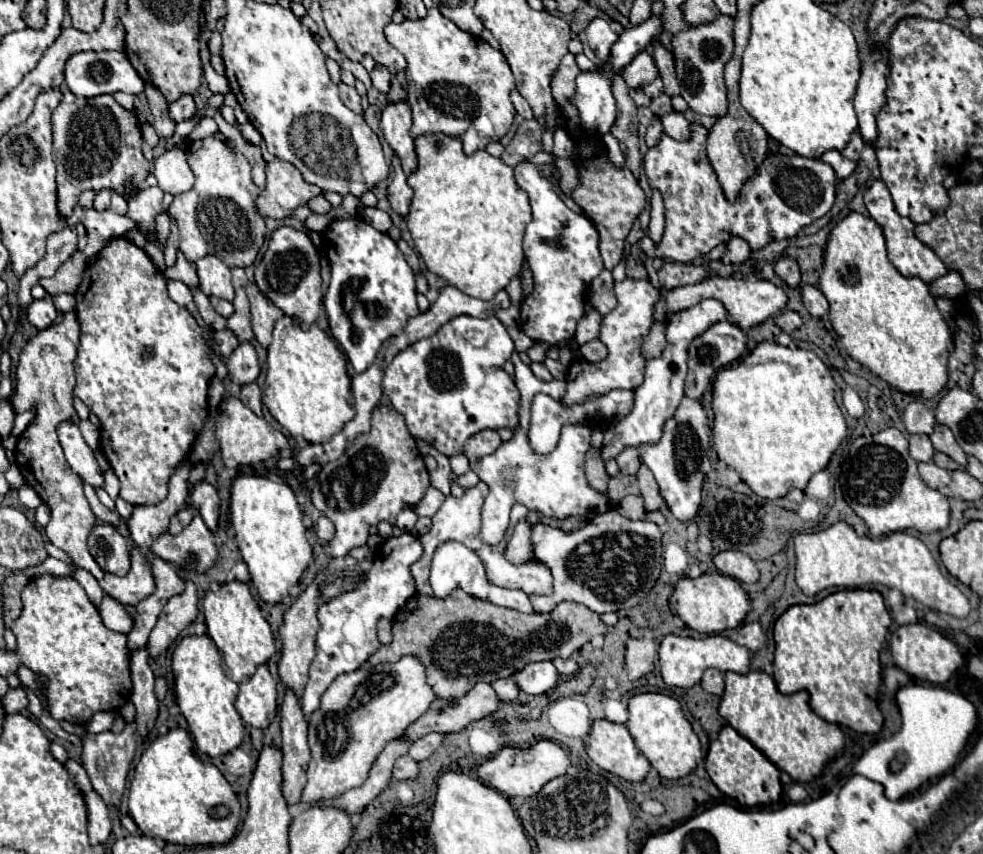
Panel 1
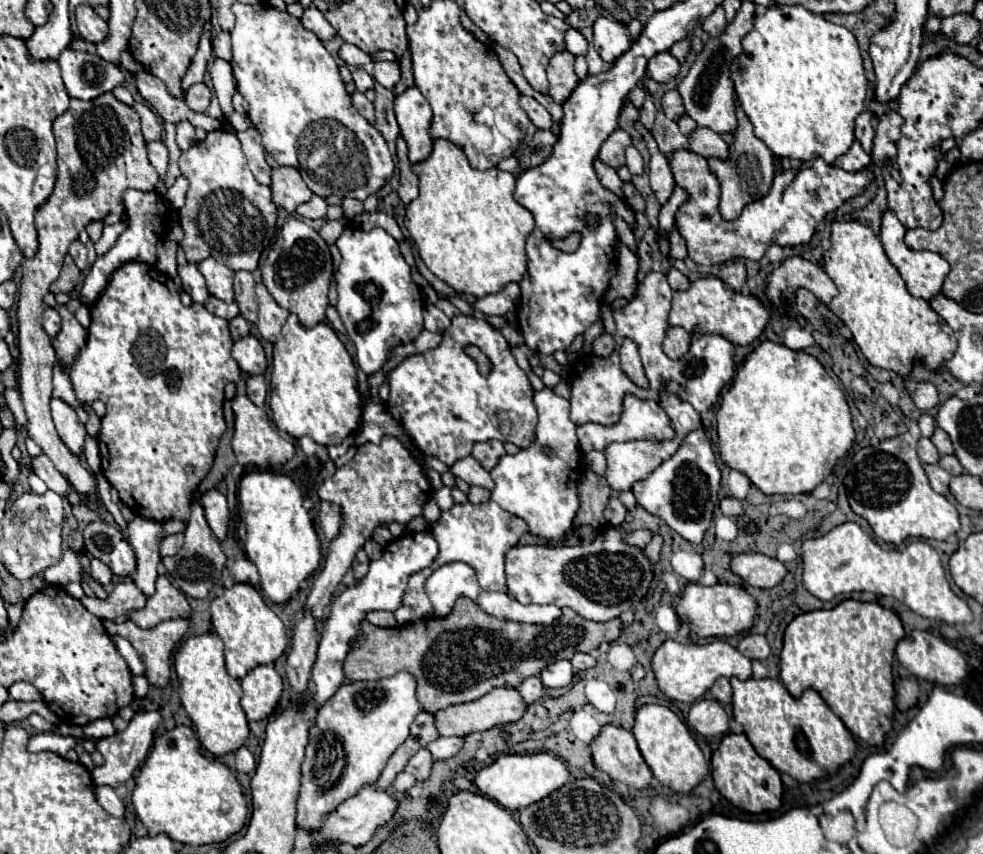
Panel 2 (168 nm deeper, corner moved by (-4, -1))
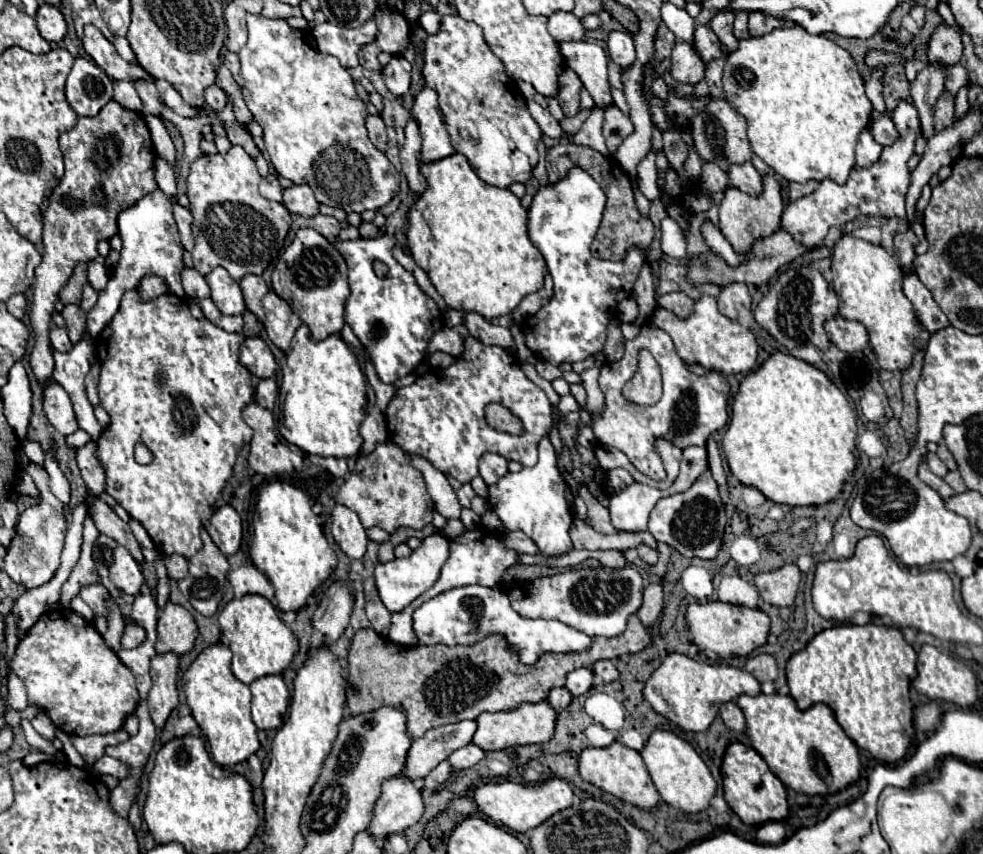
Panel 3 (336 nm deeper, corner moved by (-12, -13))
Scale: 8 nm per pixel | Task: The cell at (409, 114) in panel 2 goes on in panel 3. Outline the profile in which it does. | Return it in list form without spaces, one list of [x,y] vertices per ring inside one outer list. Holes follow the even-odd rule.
[[[429,87],[419,91],[411,109],[411,119],[417,121],[423,137],[423,149],[421,149],[423,163],[433,163],[455,153],[439,113],[435,91],[431,91]]]

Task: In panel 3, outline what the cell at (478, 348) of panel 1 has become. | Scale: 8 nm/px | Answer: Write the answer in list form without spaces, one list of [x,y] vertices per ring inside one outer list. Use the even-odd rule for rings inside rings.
[[[465,337],[463,341],[463,353],[455,357],[455,361],[445,369],[431,369],[417,377],[413,385],[401,387],[395,397],[391,399],[385,419],[387,419],[387,433],[393,443],[397,443],[403,451],[421,455],[429,463],[433,463],[441,473],[455,477],[459,483],[469,483],[473,477],[477,477],[477,461],[483,453],[499,453],[507,461],[519,461],[525,467],[533,467],[537,463],[537,445],[539,439],[551,431],[551,403],[545,397],[545,393],[529,381],[523,371],[519,369],[519,363],[513,355],[509,355],[499,345],[485,345],[483,341],[475,337]],[[489,403],[499,403],[507,407],[521,423],[523,423],[523,435],[509,435],[503,431],[497,431],[487,425],[485,419],[485,407]]]

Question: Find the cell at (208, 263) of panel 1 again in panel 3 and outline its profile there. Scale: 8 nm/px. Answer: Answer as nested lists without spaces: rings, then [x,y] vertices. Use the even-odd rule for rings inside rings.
[[[223,267],[213,269],[205,279],[211,287],[211,299],[221,313],[241,315],[245,311],[245,301],[239,283],[233,281]]]

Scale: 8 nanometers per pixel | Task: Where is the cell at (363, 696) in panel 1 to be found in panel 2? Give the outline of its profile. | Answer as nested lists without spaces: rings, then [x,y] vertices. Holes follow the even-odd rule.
[[[397,673],[391,679],[357,681],[343,685],[323,707],[309,731],[307,755],[301,767],[301,791],[297,801],[297,827],[319,831],[323,819],[363,785],[375,783],[387,759],[409,737],[409,725],[423,711],[417,701],[417,683],[411,673]]]

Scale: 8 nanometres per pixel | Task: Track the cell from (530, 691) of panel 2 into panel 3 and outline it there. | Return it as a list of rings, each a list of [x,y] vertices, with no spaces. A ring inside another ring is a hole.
[[[565,687],[551,689],[545,701],[547,701],[555,711],[561,711],[561,709],[565,709],[565,707],[569,705],[569,701],[571,701],[571,693],[569,693]]]

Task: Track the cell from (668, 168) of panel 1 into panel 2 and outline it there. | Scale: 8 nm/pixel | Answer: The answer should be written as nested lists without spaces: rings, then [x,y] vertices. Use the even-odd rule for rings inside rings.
[[[895,111],[886,113],[878,122],[873,137],[871,149],[871,163],[863,171],[843,171],[839,167],[827,165],[823,159],[813,159],[801,165],[801,169],[785,171],[775,177],[771,191],[755,201],[749,203],[741,217],[735,221],[725,221],[719,213],[719,181],[709,171],[707,159],[691,153],[691,151],[675,151],[673,159],[669,161],[675,183],[689,191],[689,201],[679,207],[677,211],[677,225],[681,235],[687,241],[689,257],[699,265],[719,265],[729,259],[753,259],[759,261],[771,243],[779,245],[803,245],[809,243],[817,223],[825,219],[827,213],[839,209],[845,201],[861,195],[869,183],[873,181],[873,171],[877,165],[887,165],[887,161],[895,161],[897,141],[901,135],[903,118]]]

